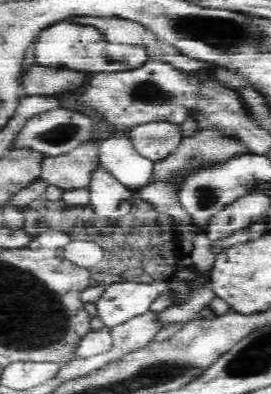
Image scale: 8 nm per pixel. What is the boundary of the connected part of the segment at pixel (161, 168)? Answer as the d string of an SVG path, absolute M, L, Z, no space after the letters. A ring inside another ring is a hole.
M202 126L192 136L183 136L180 144L168 156L154 160L152 176L148 178L148 182L142 184L140 188L130 187L129 194L131 198L152 204L160 212L168 212L171 217L174 214L174 204L178 202L179 192L192 175L198 175L200 171L212 170L215 166L239 156L252 154L252 149L240 140L239 136L235 136L235 133L227 132L226 129L217 126Z

